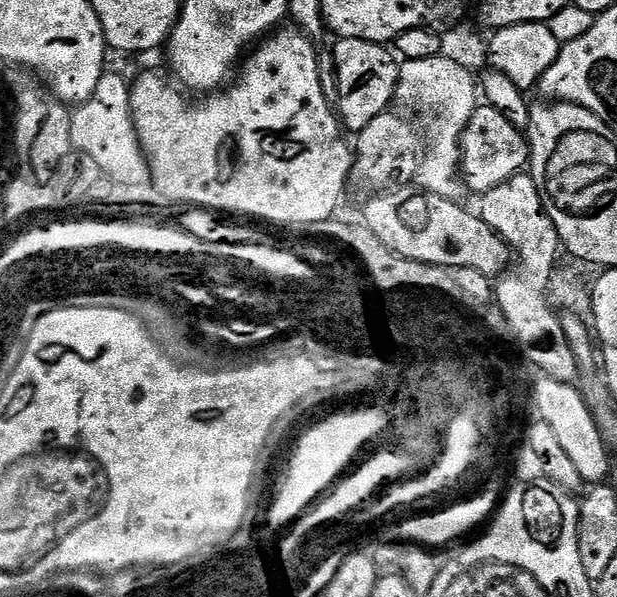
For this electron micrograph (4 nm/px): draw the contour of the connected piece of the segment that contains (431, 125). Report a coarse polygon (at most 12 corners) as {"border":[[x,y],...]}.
{"border":[[440,56],[400,65],[395,102],[427,125],[420,191],[465,194],[460,142],[476,75]]}

